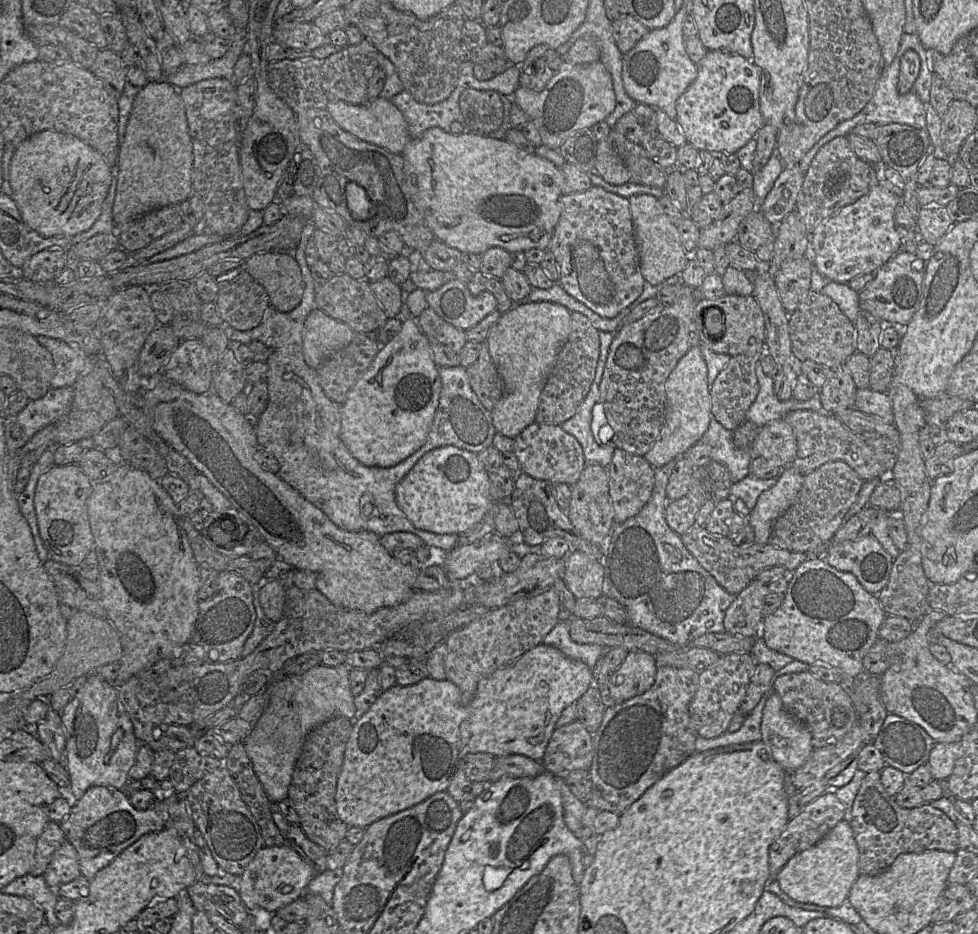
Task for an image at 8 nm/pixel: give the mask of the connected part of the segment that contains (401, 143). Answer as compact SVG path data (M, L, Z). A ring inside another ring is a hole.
M384 97L373 101L353 104L343 100L330 100L327 110L336 122L346 131L361 140L376 144L394 154L402 154L411 137L408 133L407 123L401 111Z

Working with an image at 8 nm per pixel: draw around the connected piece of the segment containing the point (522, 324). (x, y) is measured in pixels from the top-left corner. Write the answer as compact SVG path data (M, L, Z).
M547 301L515 304L492 326L486 343L504 385L502 398L491 410L496 432L515 438L535 422L541 392L570 332L571 311Z

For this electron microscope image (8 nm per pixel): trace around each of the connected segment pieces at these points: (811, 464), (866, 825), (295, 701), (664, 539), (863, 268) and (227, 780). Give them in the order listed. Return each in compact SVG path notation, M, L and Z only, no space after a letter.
M795 410L788 412L783 420L792 427L797 442L796 457L791 467L803 475L826 463L836 461L845 462L863 481L885 478L891 472L876 458L873 449L860 436L845 427L833 414Z
M881 771L866 774L852 806L851 828L859 850L859 873L876 875L886 870L903 853L928 850L956 852L959 847L956 824L940 809L925 803L915 808L900 807L881 782Z
M320 664L301 675L285 677L270 675L271 682L266 687L269 702L244 744L247 754L252 761L254 771L273 803L278 803L288 798L295 765L309 733L317 726L336 717L345 717L353 720L355 716L355 697L351 692L349 673L350 668L346 664L334 667Z
M676 460L654 468L655 483L651 498L641 511L620 524L614 524L603 546L604 595L616 599L627 611L628 624L664 638L676 646L689 646L697 637L715 633L724 625L724 617L736 596L722 588L685 548L682 537L667 524L666 487Z
M878 184L855 202L844 206L838 212L823 220L814 229L810 237L810 259L817 270L829 281L848 283L858 276L875 273L895 254L903 250L903 239L895 227L895 208L899 202L900 196L893 190Z
M223 767L206 774L190 787L185 797L196 829L203 835L213 858L224 872L239 878L257 852L265 845L260 827L243 801L239 788L229 770Z

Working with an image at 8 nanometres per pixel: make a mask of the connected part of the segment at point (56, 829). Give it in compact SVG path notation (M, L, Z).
M49 821L44 827L35 846L33 866L29 871L32 876L42 876L54 854L54 852L66 840L60 824Z

